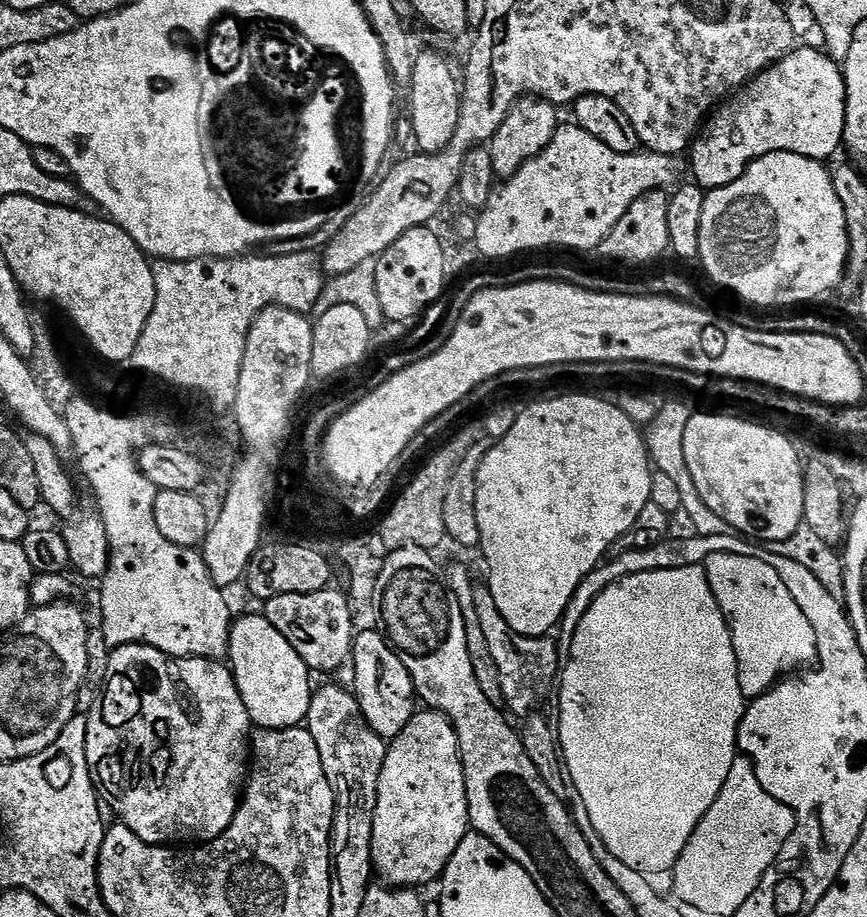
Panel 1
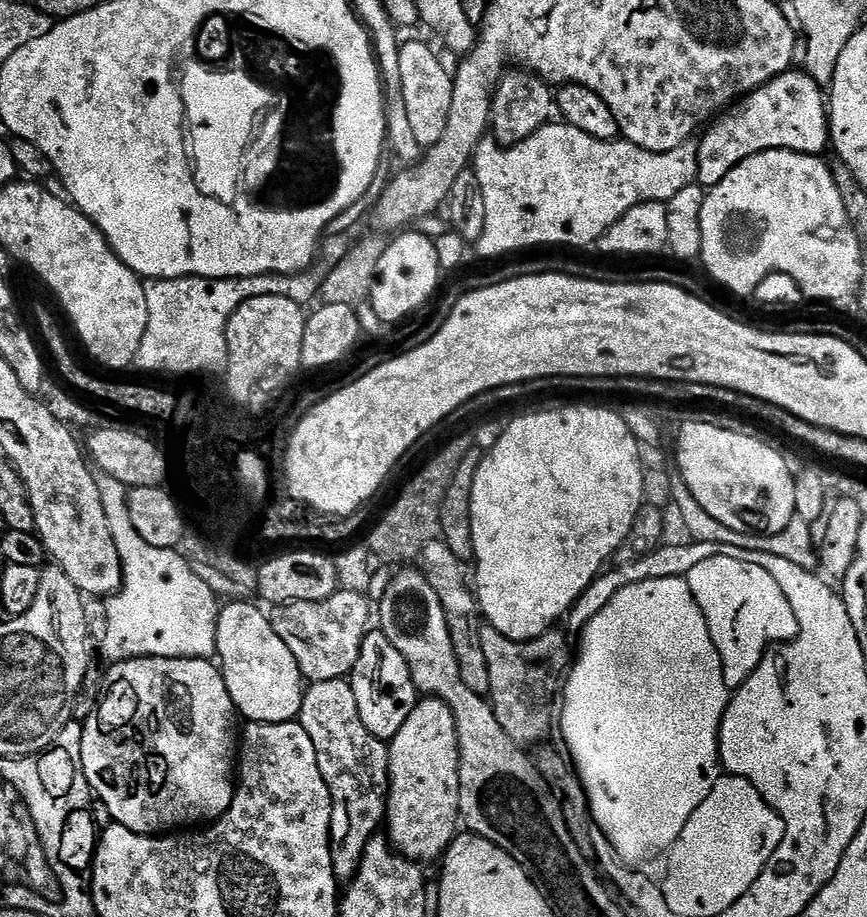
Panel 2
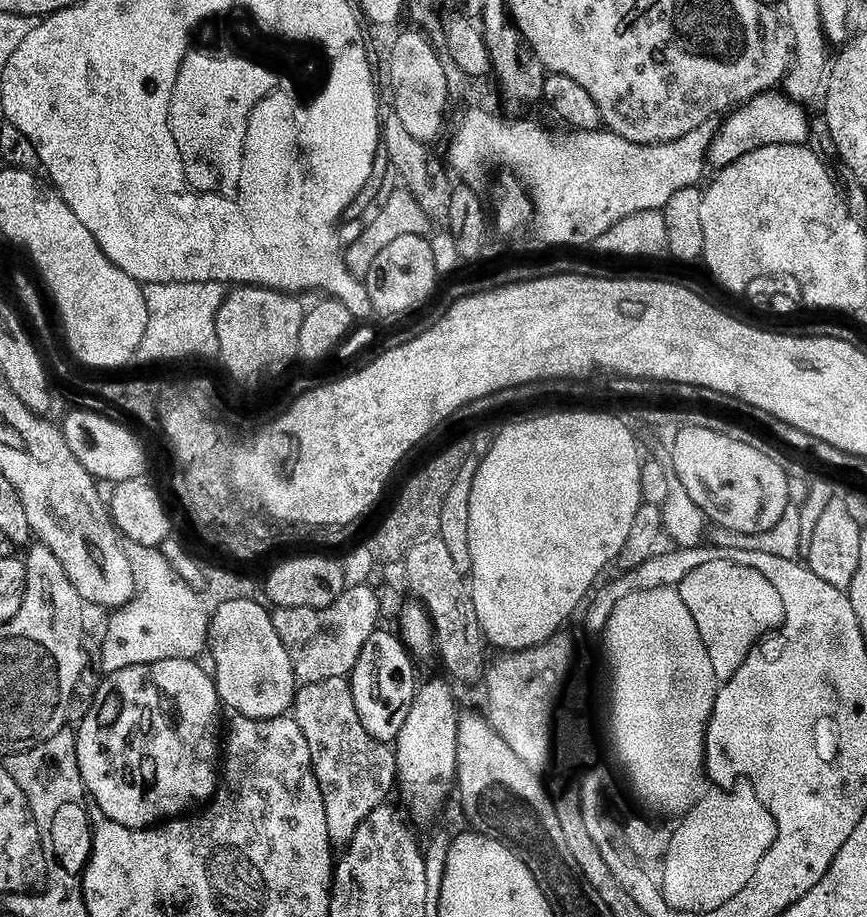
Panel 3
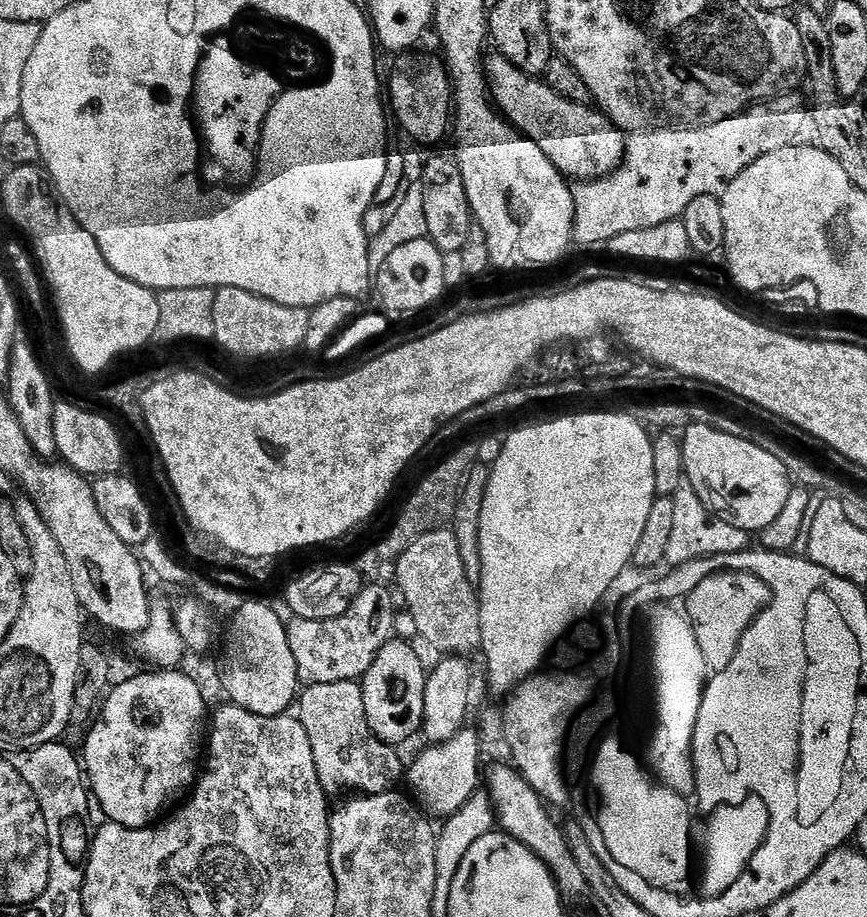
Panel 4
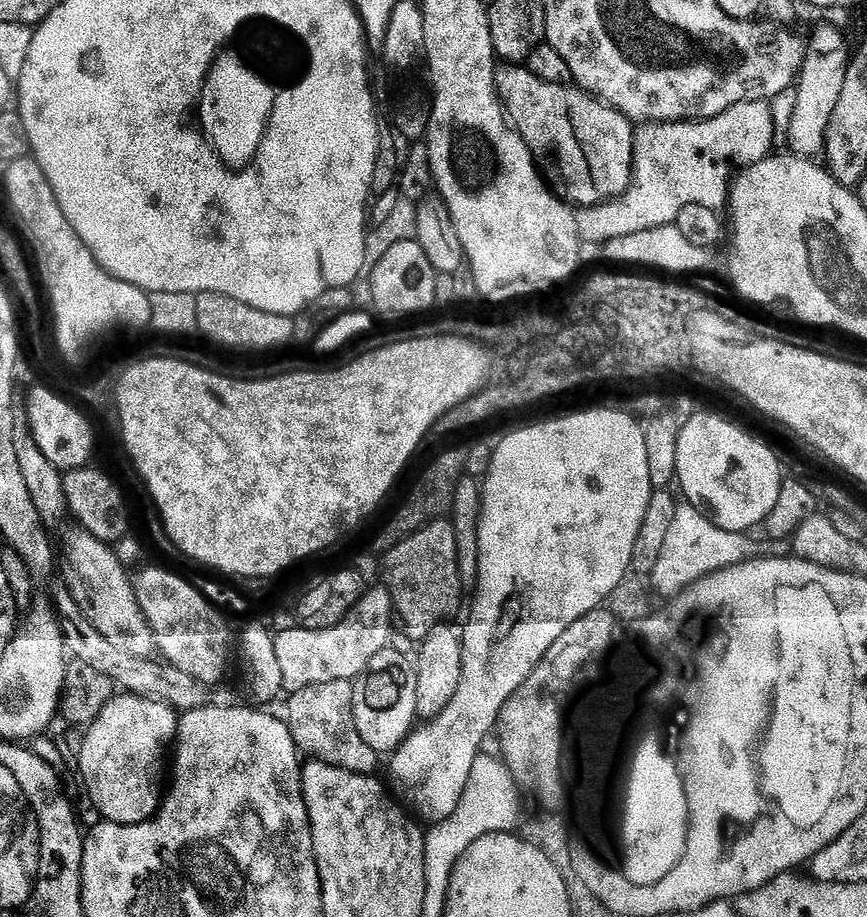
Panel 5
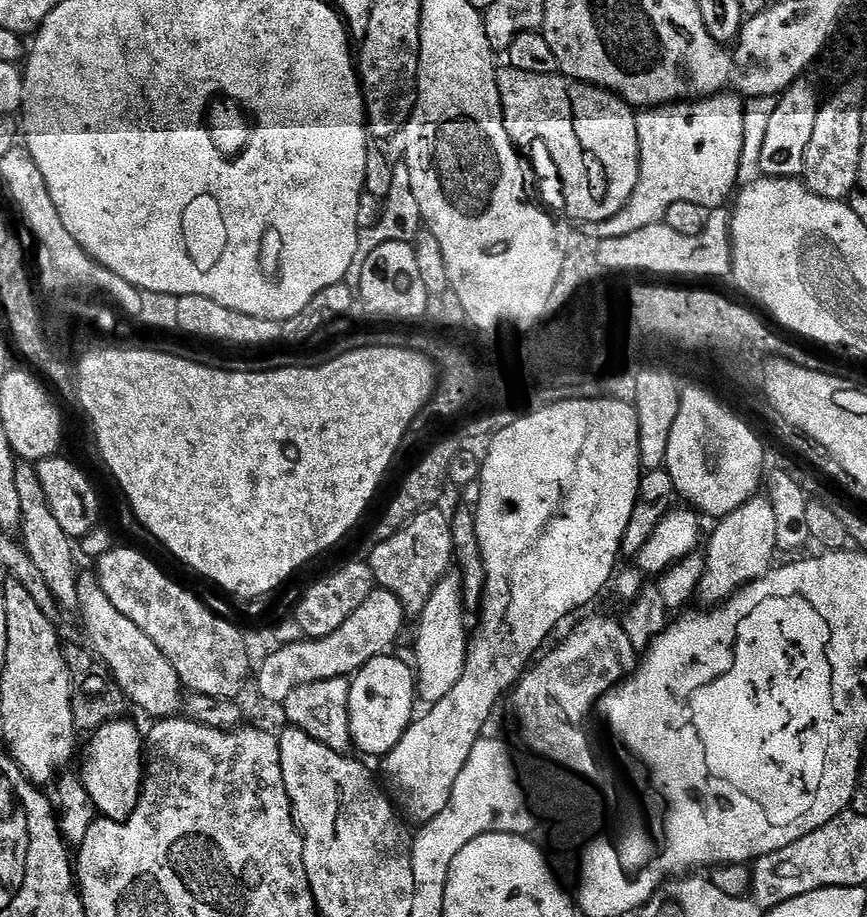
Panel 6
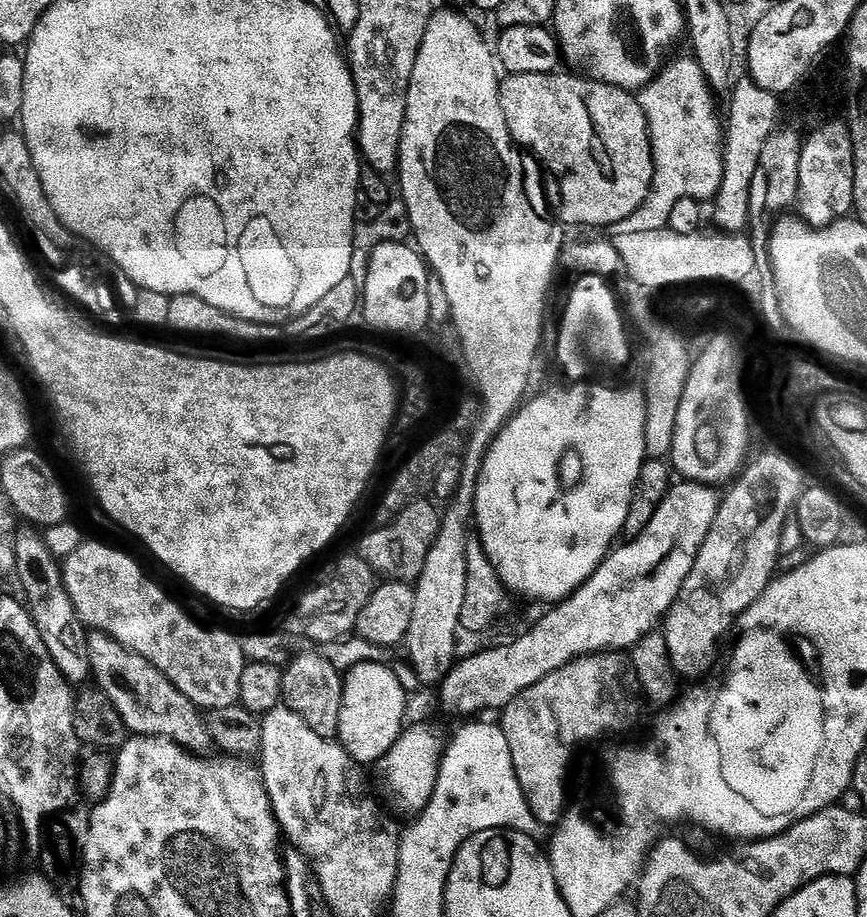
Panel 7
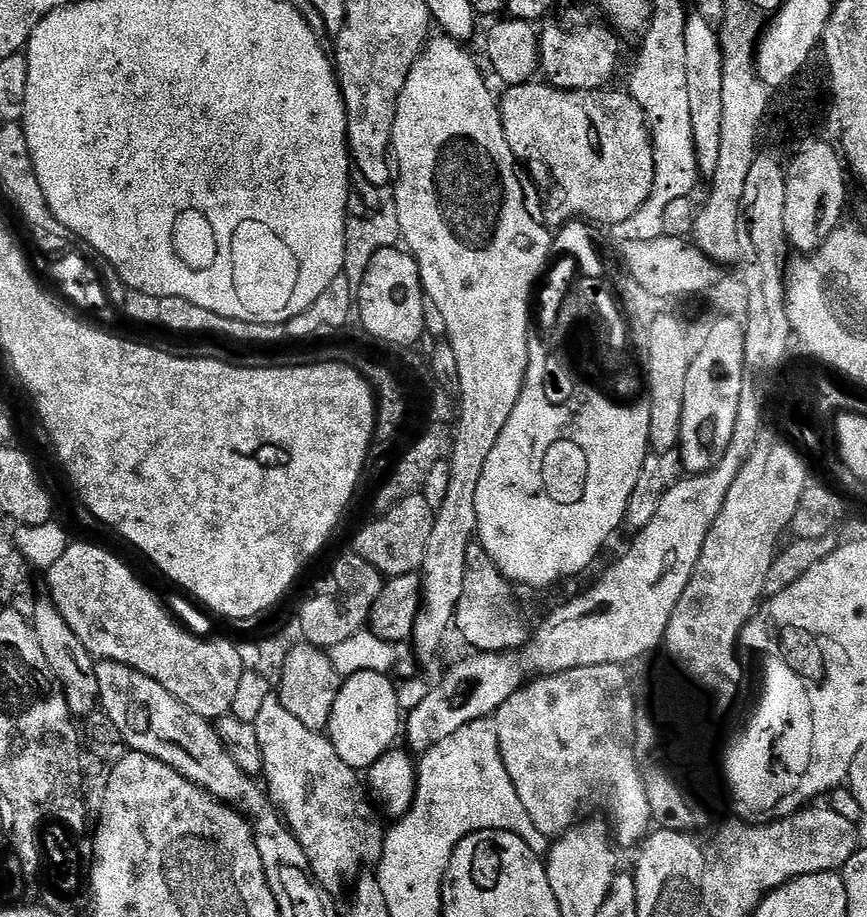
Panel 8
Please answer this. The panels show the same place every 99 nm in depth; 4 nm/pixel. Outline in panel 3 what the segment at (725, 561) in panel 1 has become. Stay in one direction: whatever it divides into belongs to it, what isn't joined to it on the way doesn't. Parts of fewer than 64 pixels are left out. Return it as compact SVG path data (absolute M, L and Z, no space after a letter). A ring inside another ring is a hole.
M706 562L694 574L686 574L678 591L694 618L694 626L698 626L706 654L710 654L710 666L714 666L714 674L721 683L738 672L756 643L784 624L785 606L778 590L753 567L734 562Z

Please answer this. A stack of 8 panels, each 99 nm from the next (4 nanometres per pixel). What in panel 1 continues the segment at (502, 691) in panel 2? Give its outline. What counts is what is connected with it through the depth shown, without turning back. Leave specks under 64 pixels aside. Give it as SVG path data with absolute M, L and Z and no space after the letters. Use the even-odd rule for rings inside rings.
M486 586L474 587L474 610L478 614L478 623L482 625L482 634L486 637L486 646L490 646L490 658L494 658L494 666L498 666L498 688L504 695L503 707L513 717L527 717L534 712L532 703L544 695L544 689L548 688L548 682L552 678L556 665L553 647L557 641L552 638L518 635L494 606L494 598Z

